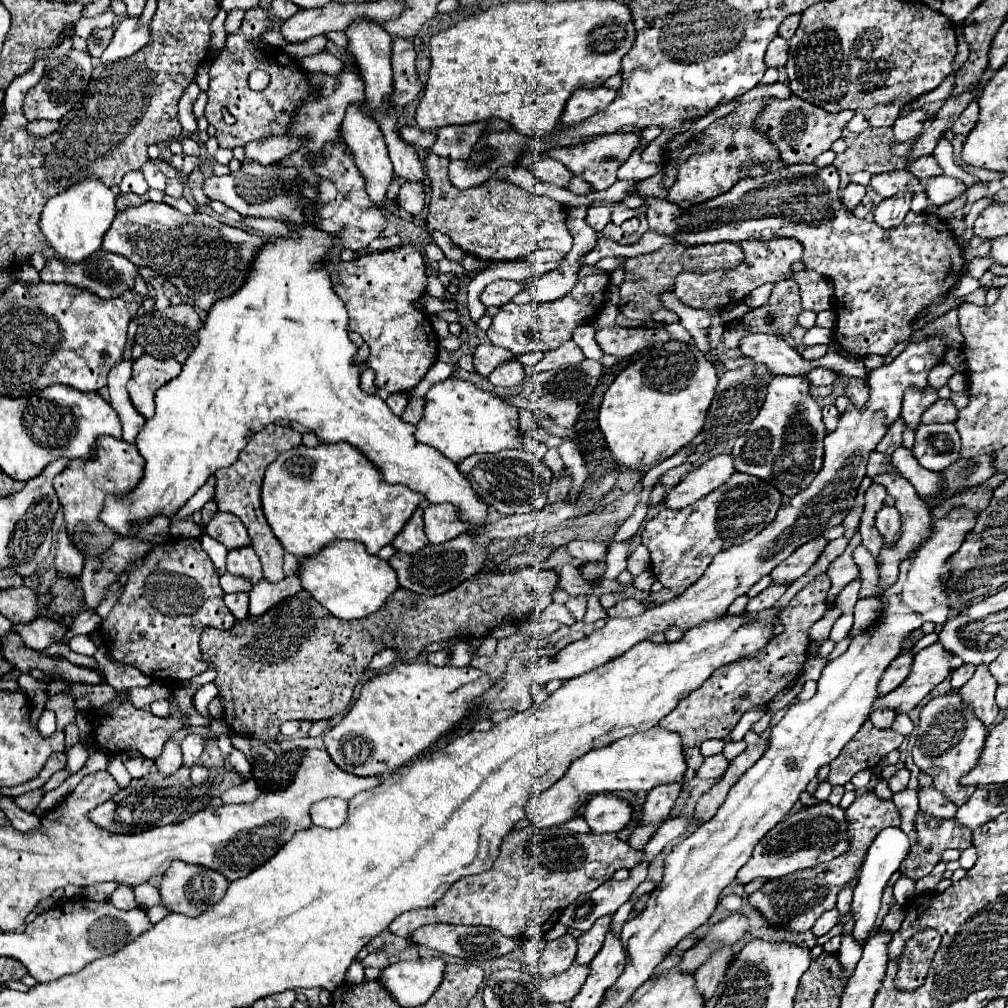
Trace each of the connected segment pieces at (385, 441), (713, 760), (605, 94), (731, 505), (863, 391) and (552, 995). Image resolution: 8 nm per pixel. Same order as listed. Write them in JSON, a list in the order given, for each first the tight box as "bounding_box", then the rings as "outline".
[{"bounding_box":[99,201,489,539],"outline":[[[311,201],[303,209],[303,223],[283,221],[297,237],[275,237],[255,253],[243,285],[231,297],[215,301],[207,311],[205,321],[197,329],[197,347],[185,359],[179,377],[155,391],[157,413],[145,423],[137,437],[139,453],[145,459],[145,475],[127,497],[107,497],[105,509],[99,515],[113,531],[129,533],[129,523],[151,519],[161,513],[171,517],[205,485],[209,475],[235,463],[239,451],[253,433],[281,419],[309,427],[323,443],[347,441],[377,465],[387,483],[403,483],[421,493],[431,505],[441,501],[453,503],[459,519],[469,525],[467,535],[473,539],[473,533],[487,525],[489,505],[471,489],[471,481],[459,471],[457,463],[443,457],[435,447],[419,443],[413,437],[413,425],[403,423],[379,395],[369,395],[361,389],[361,369],[359,363],[355,363],[357,345],[349,339],[347,311],[333,291],[331,275],[323,265],[337,237],[315,227],[315,209],[317,201]]]},{"bounding_box":[697,753,729,779],"outline":[[[723,753],[713,755],[713,757],[707,757],[707,759],[703,761],[701,769],[697,771],[697,777],[701,777],[701,779],[719,779],[719,777],[723,777],[727,765],[729,765],[729,763],[727,763],[727,759],[725,759]]]},{"bounding_box":[561,87,617,125],"outline":[[[597,87],[597,89],[577,89],[571,99],[565,105],[561,121],[565,125],[577,125],[595,115],[597,111],[603,111],[613,99],[617,91],[609,87]]]},{"bounding_box":[641,473,781,595],"outline":[[[735,473],[719,489],[685,509],[671,511],[663,507],[645,523],[641,533],[643,545],[651,551],[651,571],[655,579],[675,595],[681,595],[705,573],[719,551],[753,539],[775,519],[779,507],[781,493],[767,481],[745,473]]]},{"bounding_box":[845,381,869,407],"outline":[[[857,381],[857,383],[849,383],[847,389],[845,389],[845,395],[849,397],[851,405],[853,407],[863,407],[867,403],[867,397],[869,397],[869,387],[865,381]]]},{"bounding_box":[537,965,589,1003],"outline":[[[571,965],[567,973],[559,973],[555,977],[549,977],[547,981],[539,981],[537,989],[547,1001],[565,1003],[565,1001],[571,1001],[579,993],[587,975],[589,975],[587,965]]]}]

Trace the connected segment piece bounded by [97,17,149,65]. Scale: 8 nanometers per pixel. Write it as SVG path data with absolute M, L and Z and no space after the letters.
M125 17L123 21L119 21L111 43L107 45L107 49L103 51L103 55L97 61L107 65L107 63L127 59L133 53L137 53L141 47L145 47L147 41L149 41L149 27L141 25L139 19Z

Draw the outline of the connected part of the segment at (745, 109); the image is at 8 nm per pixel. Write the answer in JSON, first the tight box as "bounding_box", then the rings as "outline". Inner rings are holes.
{"bounding_box":[667,99,783,207],"outline":[[[765,99],[739,105],[727,117],[713,121],[703,133],[699,133],[701,143],[697,151],[685,163],[679,165],[679,177],[671,187],[667,201],[679,207],[703,203],[729,191],[739,179],[747,175],[757,177],[767,173],[769,169],[783,167],[783,163],[779,163],[779,153],[771,147],[771,143],[763,135],[753,131],[755,115],[763,109],[763,105],[765,105]]]}

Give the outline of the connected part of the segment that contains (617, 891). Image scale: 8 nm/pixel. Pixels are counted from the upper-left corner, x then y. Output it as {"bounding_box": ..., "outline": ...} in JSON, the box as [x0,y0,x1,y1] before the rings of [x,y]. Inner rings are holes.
{"bounding_box":[559,861,649,931],"outline":[[[649,861],[631,869],[631,877],[627,881],[611,879],[611,881],[603,883],[599,889],[585,893],[583,897],[579,897],[575,903],[571,903],[563,911],[559,921],[565,927],[573,927],[579,931],[591,929],[599,917],[613,915],[623,903],[627,903],[629,895],[635,891],[639,881],[647,879],[647,865],[649,865]]]}

